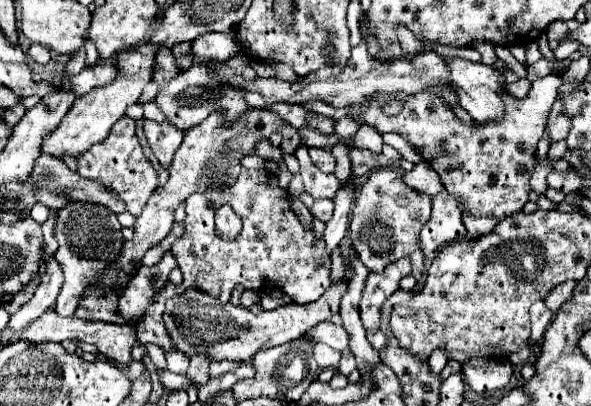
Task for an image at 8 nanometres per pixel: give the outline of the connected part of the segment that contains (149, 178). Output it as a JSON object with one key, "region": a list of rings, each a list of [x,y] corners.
{"region":[[[122,116],[102,142],[94,144],[84,156],[80,156],[78,174],[86,180],[100,182],[104,188],[114,192],[126,204],[126,212],[130,212],[132,216],[140,216],[150,194],[158,186],[158,176],[150,160],[144,156],[140,140],[136,136],[136,124],[128,116]]]}

